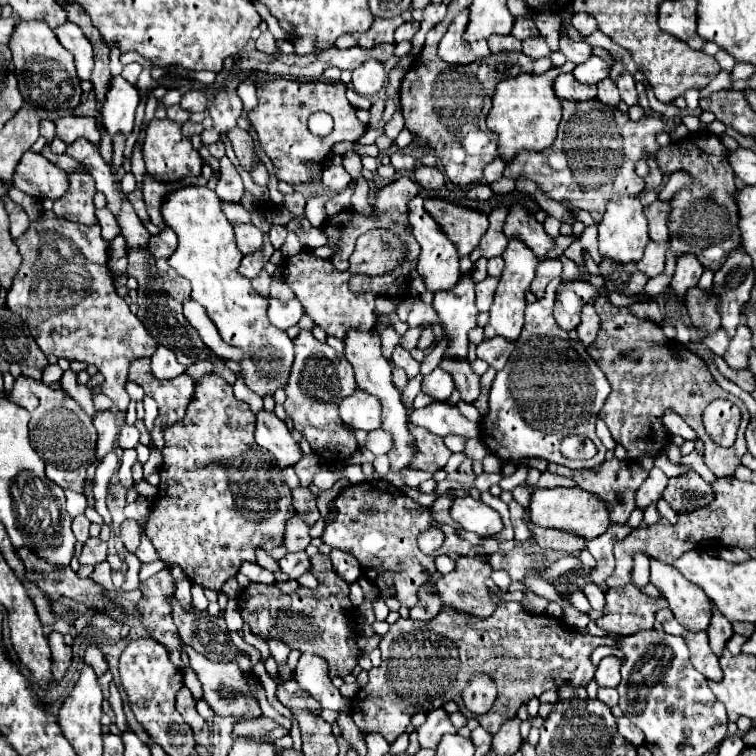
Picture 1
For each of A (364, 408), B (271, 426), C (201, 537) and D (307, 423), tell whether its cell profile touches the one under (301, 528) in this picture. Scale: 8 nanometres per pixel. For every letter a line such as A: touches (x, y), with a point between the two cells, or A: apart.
A: apart
B: apart
C: touches (283, 533)
D: apart

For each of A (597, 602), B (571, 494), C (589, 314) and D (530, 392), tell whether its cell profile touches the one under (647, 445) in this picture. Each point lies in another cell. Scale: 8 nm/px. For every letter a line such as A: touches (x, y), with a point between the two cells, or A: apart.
A: apart
B: apart
C: touches (599, 324)
D: touches (603, 375)

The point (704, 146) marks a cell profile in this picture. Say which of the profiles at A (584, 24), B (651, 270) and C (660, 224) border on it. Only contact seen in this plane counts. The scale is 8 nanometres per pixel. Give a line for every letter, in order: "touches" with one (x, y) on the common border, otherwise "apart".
A: apart
B: touches (665, 260)
C: touches (668, 219)

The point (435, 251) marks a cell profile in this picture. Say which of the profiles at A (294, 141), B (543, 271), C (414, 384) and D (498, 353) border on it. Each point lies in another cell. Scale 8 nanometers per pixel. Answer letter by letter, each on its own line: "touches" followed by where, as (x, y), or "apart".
A: apart
B: apart
C: apart
D: apart

